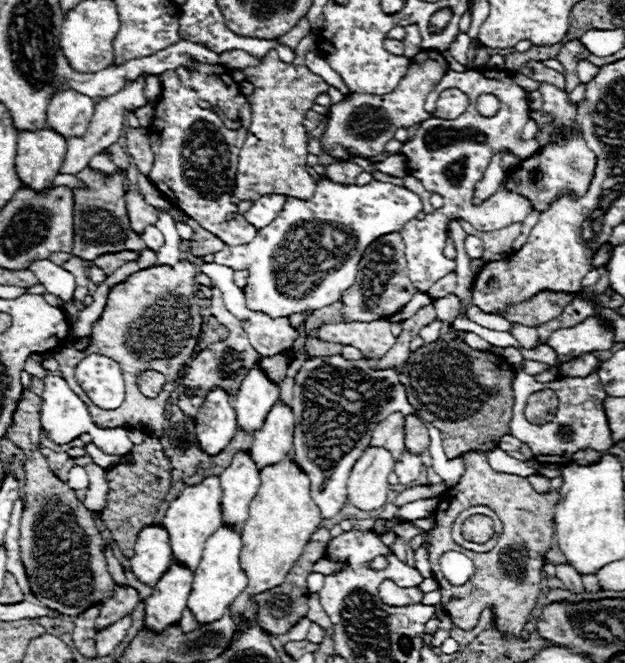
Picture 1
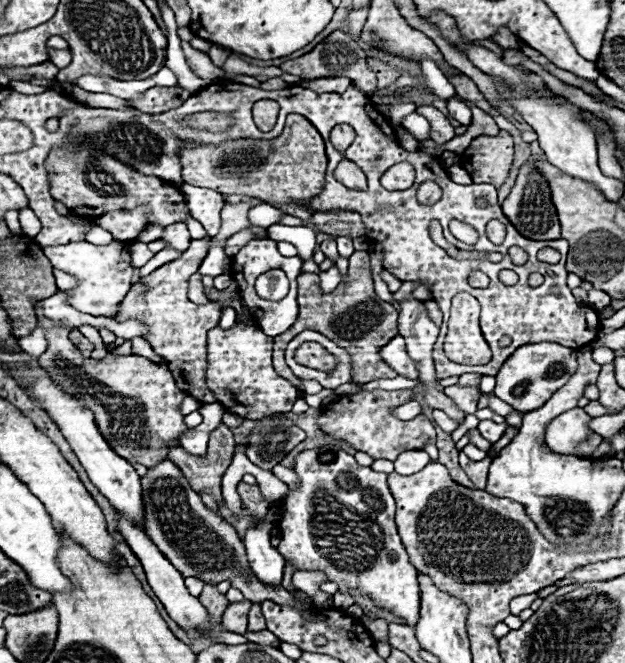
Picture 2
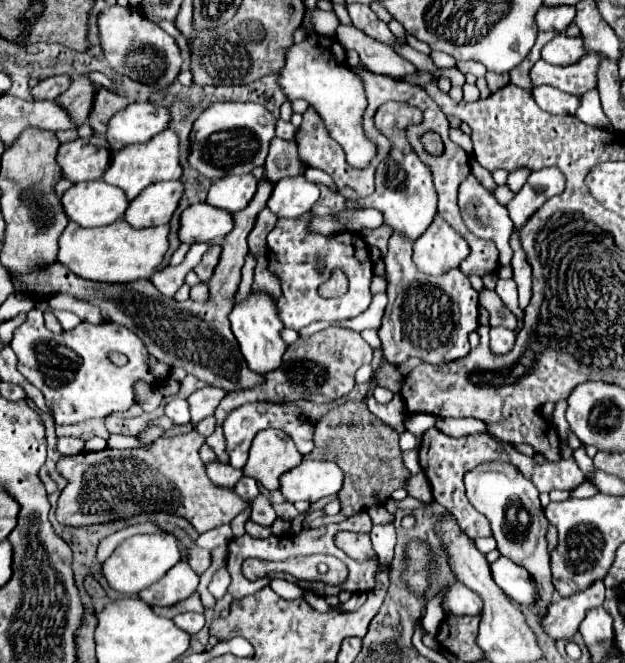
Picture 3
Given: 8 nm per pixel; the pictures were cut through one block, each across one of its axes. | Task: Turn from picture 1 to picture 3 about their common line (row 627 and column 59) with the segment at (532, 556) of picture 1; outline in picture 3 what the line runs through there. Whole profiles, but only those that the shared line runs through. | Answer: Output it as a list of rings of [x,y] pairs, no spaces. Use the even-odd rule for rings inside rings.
[[[188,432],[188,434],[178,434],[172,438],[162,436],[144,448],[130,448],[130,450],[104,448],[98,452],[80,452],[74,456],[62,456],[56,462],[56,470],[60,476],[68,480],[68,484],[58,498],[56,520],[64,526],[90,526],[90,524],[106,524],[114,520],[134,518],[144,512],[146,514],[148,512],[170,512],[170,514],[176,514],[188,520],[200,534],[220,524],[230,522],[234,516],[244,512],[248,504],[240,500],[232,490],[218,488],[208,480],[204,472],[204,462],[198,456],[200,444],[204,444],[204,438],[196,432]]]

